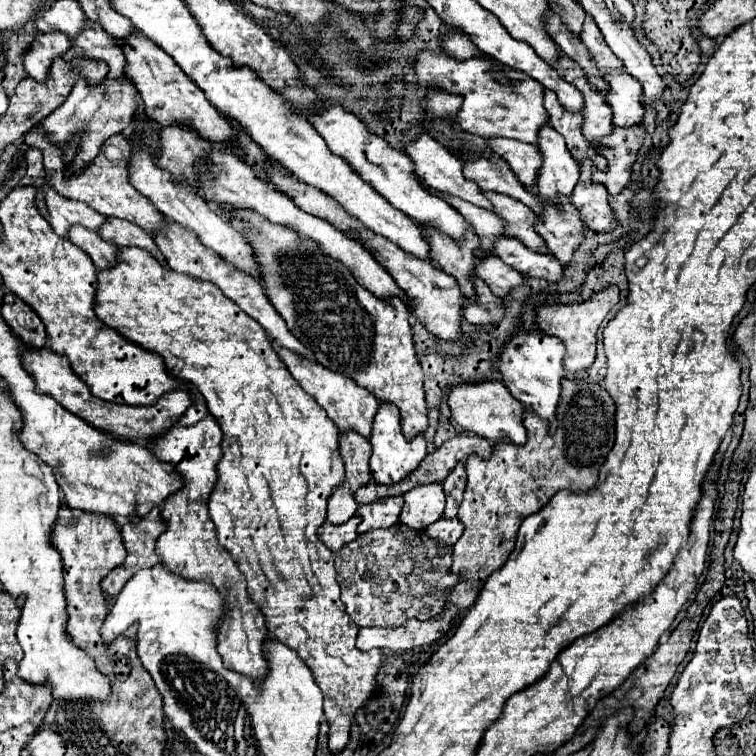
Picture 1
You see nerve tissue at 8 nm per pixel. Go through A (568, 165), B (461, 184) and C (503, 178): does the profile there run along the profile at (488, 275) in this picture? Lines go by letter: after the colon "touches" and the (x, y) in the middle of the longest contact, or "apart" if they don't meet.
A: apart
B: apart
C: apart

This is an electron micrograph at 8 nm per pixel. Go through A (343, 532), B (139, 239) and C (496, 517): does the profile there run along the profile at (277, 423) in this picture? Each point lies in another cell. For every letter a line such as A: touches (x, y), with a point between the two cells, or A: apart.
A: touches (322, 540)
B: touches (147, 251)
C: touches (364, 650)

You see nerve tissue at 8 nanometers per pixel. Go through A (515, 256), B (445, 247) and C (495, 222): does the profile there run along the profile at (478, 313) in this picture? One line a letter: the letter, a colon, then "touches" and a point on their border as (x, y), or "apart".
A: apart
B: touches (473, 287)
C: apart

